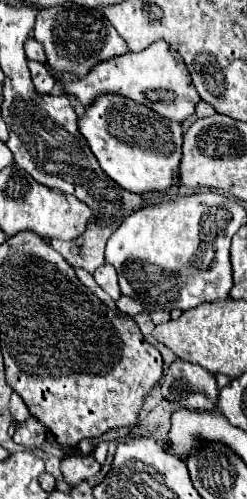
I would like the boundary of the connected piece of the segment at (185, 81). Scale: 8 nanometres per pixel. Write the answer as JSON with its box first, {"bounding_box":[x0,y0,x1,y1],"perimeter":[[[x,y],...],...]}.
{"bounding_box":[43,41,195,123],"perimeter":[[[157,41],[139,53],[125,53],[125,55],[101,61],[87,73],[87,77],[79,77],[75,73],[59,73],[59,71],[51,69],[47,63],[43,63],[43,65],[49,69],[49,73],[55,77],[55,81],[61,85],[63,93],[77,97],[77,101],[85,109],[89,105],[93,105],[93,101],[97,97],[115,93],[115,95],[127,97],[135,103],[141,103],[171,121],[181,123],[191,113],[195,113],[195,87],[191,83],[191,77],[183,65],[183,59],[179,57],[179,53],[175,53],[165,41]]]}

